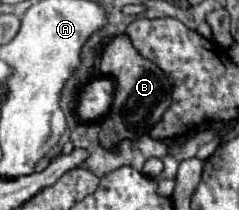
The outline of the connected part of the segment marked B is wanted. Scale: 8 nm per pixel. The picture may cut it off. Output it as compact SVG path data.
M126 35L114 37L102 53L100 75L114 81L114 99L110 111L100 121L98 141L104 149L116 151L116 147L128 139L136 141L142 135L148 135L150 129L162 119L164 111L172 105L172 91L166 75L152 61L138 55Z

